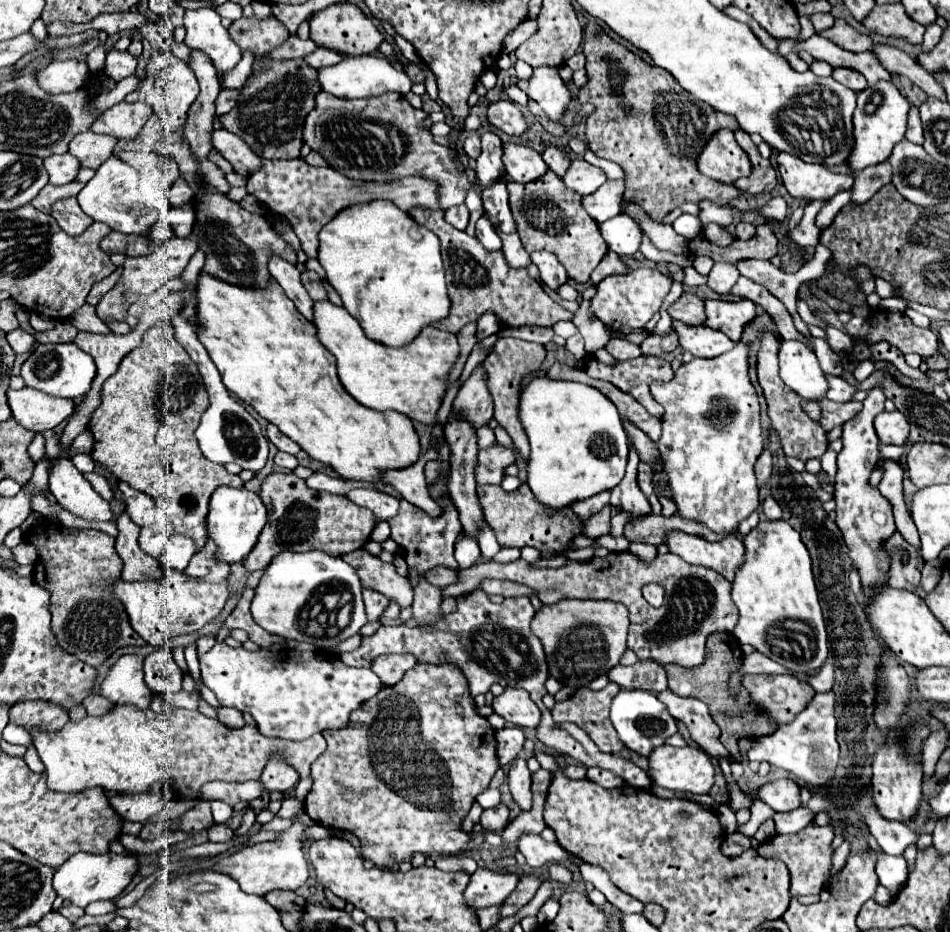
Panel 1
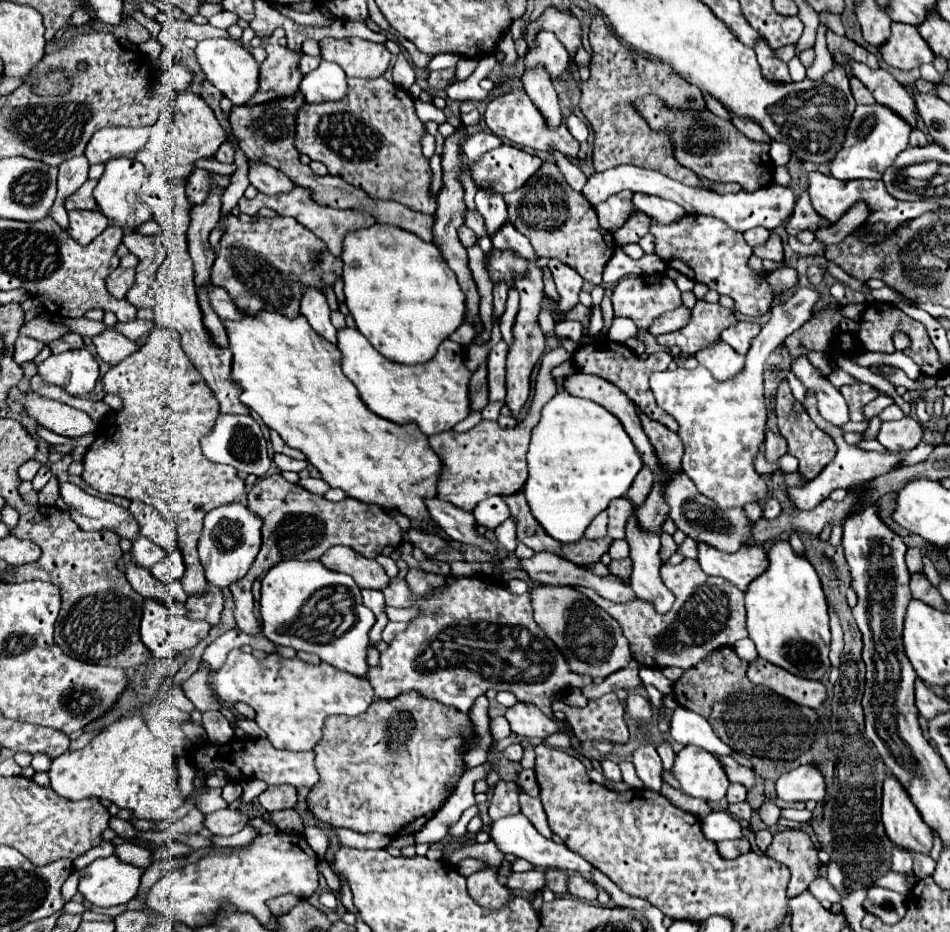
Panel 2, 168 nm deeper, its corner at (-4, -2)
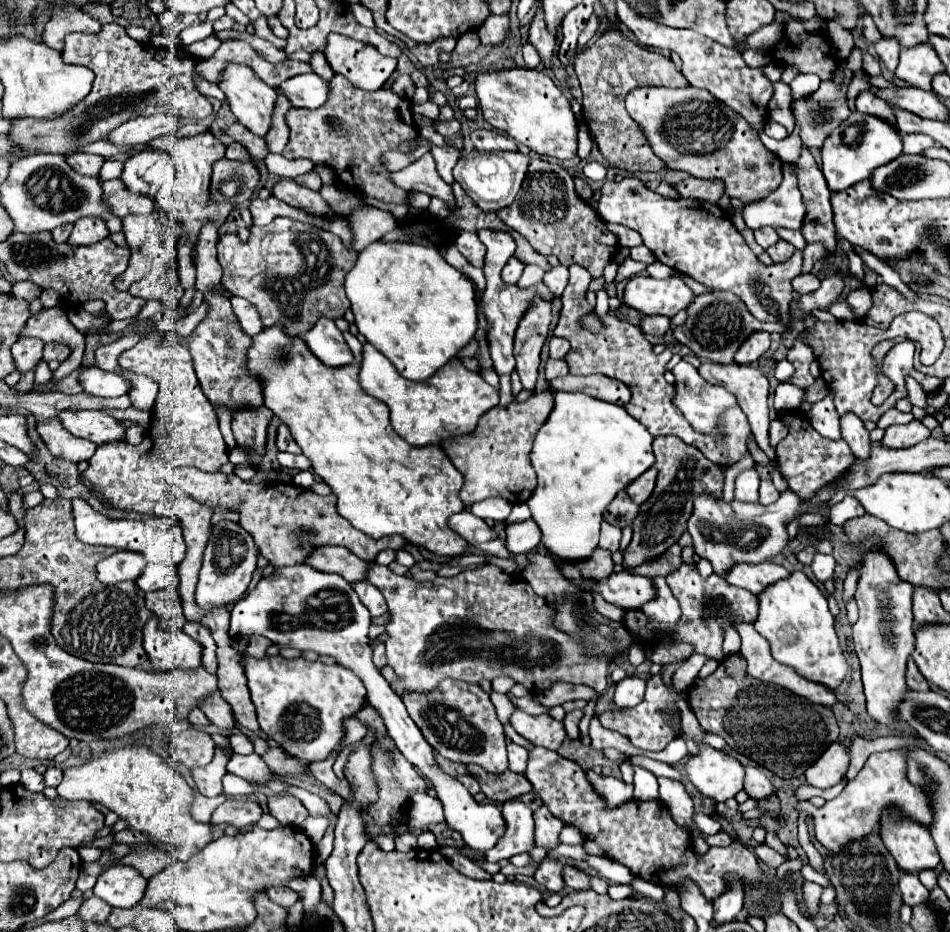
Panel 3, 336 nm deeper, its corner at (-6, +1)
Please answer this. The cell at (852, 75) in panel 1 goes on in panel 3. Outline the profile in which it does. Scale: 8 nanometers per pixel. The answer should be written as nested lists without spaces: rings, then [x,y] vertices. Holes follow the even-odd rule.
[[[871,89],[861,91],[855,99],[855,107],[861,113],[873,113],[877,117],[885,117],[885,121],[893,121],[893,111],[887,107],[885,101],[881,101]]]

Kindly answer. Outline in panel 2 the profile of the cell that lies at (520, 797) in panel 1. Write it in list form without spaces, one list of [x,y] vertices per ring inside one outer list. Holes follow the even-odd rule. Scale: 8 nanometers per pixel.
[[[521,792],[521,798],[519,800],[521,800],[521,812],[529,818],[529,822],[535,826],[535,830],[541,836],[551,838],[553,832],[551,832],[551,828],[547,824],[547,816],[545,816],[545,810],[543,810],[541,800],[539,798],[531,798],[531,796],[523,794],[523,792]]]

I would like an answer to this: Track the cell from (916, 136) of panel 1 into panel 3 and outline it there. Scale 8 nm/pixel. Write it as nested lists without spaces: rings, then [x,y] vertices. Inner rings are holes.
[[[903,135],[903,153],[923,153],[931,145],[929,135]]]

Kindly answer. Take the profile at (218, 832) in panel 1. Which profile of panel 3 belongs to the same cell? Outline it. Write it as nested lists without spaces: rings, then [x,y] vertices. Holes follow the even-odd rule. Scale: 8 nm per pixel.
[[[229,799],[223,805],[219,805],[213,811],[211,825],[231,825],[231,827],[247,827],[251,823],[257,823],[261,817],[263,809],[259,807],[257,801],[251,799]]]

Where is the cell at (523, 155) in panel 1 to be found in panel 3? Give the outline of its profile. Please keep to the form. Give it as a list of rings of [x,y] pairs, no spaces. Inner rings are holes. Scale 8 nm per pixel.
[[[473,150],[465,158],[460,159],[453,169],[453,177],[455,181],[459,181],[459,184],[463,190],[472,197],[473,201],[481,207],[481,209],[491,209],[491,211],[499,211],[501,207],[509,205],[515,197],[515,193],[519,191],[523,179],[525,179],[525,173],[527,173],[527,167],[531,163],[531,157],[521,153],[521,151],[497,151],[497,152],[485,152]],[[511,165],[511,167],[509,167]],[[463,167],[463,171],[461,171]],[[513,169],[513,171],[511,171]],[[513,173],[515,173],[515,181],[513,181]],[[463,177],[463,179],[461,179]],[[465,183],[467,185],[465,185]],[[511,183],[513,183],[513,189],[511,189]],[[511,191],[511,193],[509,193]],[[477,195],[479,197],[477,197]],[[509,195],[509,197],[507,197]],[[507,197],[507,199],[503,199]],[[487,199],[487,201],[485,201]],[[501,199],[501,201],[499,201]]]

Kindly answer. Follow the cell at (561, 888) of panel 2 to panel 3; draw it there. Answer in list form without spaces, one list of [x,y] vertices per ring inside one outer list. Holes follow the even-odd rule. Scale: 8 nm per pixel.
[[[565,867],[563,869],[563,881],[567,887],[575,889],[575,891],[583,891],[583,889],[589,889],[589,875],[575,869],[575,867]]]

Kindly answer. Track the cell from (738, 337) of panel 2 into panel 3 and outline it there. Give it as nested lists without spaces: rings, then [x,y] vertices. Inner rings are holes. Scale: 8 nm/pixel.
[[[767,331],[751,333],[751,335],[741,343],[741,347],[737,349],[735,361],[737,361],[737,363],[743,363],[743,365],[757,361],[757,359],[769,349],[769,339],[771,339],[771,337],[769,337]]]

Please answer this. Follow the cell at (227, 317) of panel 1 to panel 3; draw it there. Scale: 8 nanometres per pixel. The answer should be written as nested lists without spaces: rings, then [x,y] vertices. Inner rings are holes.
[[[275,323],[273,327],[265,327],[261,333],[251,337],[251,347],[247,351],[247,369],[261,383],[265,407],[269,407],[275,417],[289,425],[291,437],[303,449],[303,455],[311,461],[313,471],[337,495],[337,511],[345,519],[349,519],[353,527],[373,539],[399,533],[409,543],[427,547],[429,551],[445,557],[457,557],[465,551],[467,541],[447,527],[449,515],[465,507],[459,499],[459,489],[463,485],[461,473],[449,461],[445,451],[437,449],[437,445],[413,447],[397,437],[389,423],[385,403],[361,389],[357,381],[359,363],[341,367],[323,365],[309,351],[301,337],[287,335],[285,325]]]

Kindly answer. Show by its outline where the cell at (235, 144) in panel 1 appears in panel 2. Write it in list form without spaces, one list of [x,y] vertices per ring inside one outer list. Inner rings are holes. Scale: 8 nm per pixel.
[[[249,162],[249,182],[261,194],[269,194],[269,196],[291,192],[291,188],[295,188],[295,182],[289,180],[283,172],[269,168],[267,164],[261,162]]]

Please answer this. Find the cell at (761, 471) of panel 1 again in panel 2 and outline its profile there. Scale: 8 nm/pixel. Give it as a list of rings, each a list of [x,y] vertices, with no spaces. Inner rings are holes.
[[[767,430],[765,432],[765,444],[763,444],[763,448],[765,448],[767,460],[775,462],[775,460],[779,460],[787,452],[787,440],[781,434],[777,434],[773,430]]]

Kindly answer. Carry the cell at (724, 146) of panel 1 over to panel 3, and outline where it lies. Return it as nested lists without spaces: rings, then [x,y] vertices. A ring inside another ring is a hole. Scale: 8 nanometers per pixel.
[[[637,87],[627,95],[627,111],[641,123],[653,151],[669,169],[687,171],[701,179],[723,179],[727,195],[743,203],[767,197],[781,183],[781,159],[761,143],[739,113],[725,109],[705,89]]]

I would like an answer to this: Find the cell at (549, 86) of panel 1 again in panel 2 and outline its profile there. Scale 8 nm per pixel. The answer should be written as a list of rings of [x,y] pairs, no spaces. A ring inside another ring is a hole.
[[[543,30],[537,34],[535,48],[529,50],[529,54],[525,56],[525,66],[531,68],[533,64],[545,64],[553,80],[557,80],[565,72],[569,64],[569,54],[553,32]]]

